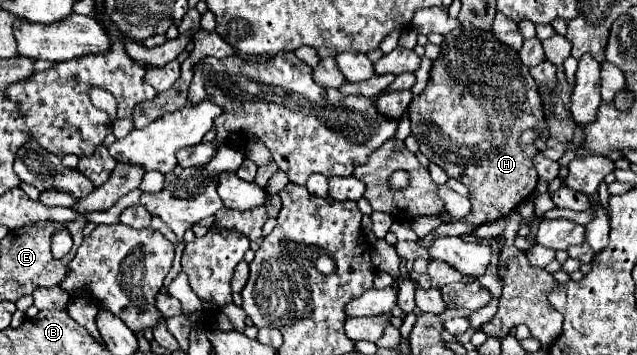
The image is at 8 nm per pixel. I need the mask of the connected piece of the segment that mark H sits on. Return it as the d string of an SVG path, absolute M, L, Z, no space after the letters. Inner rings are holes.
M463 23L443 37L439 49L441 53L433 61L427 87L409 105L411 133L419 143L419 151L431 163L469 187L473 209L463 221L473 225L493 223L507 217L507 213L519 207L535 191L539 177L531 159L537 149L533 145L519 145L519 137L523 131L533 129L543 121L543 99L537 91L537 83L529 75L529 67L519 61L517 51L497 41L491 31L479 31L473 25Z

